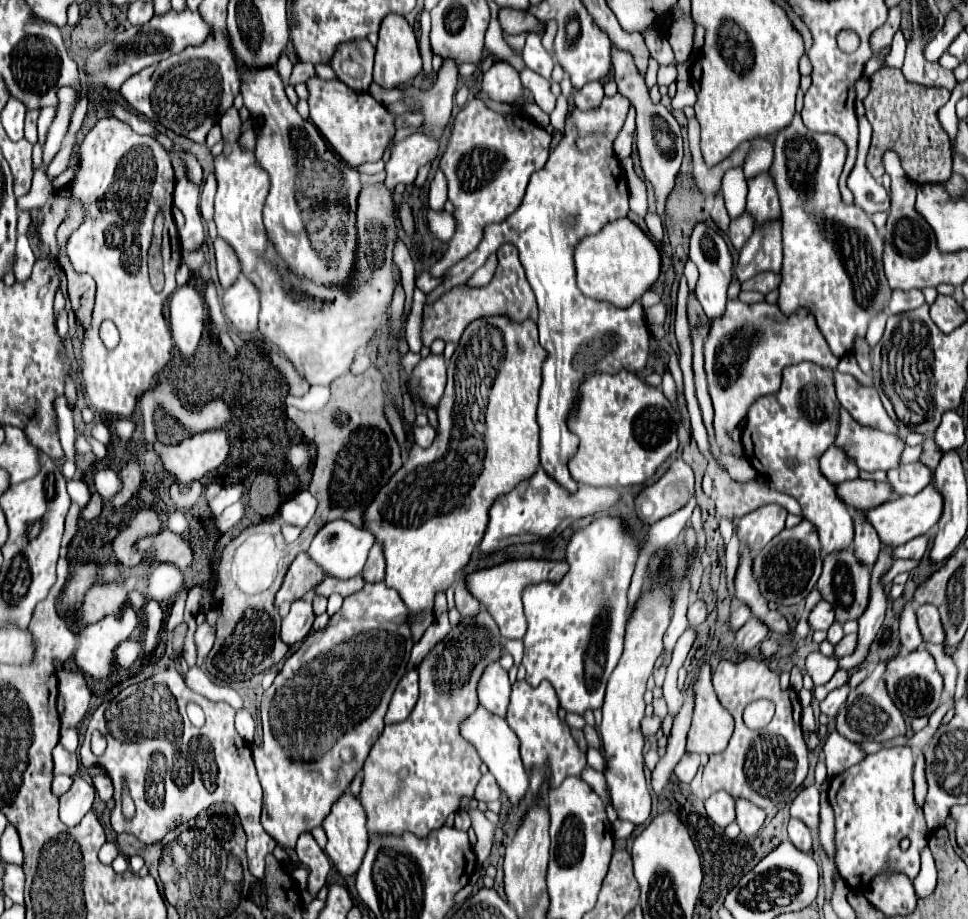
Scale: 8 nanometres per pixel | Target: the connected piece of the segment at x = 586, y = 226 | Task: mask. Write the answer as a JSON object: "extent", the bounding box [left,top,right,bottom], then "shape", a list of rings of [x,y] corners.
{"extent":[425,95,651,491],"shape":[[[623,95],[605,97],[599,109],[573,109],[565,125],[565,137],[551,151],[543,169],[531,175],[521,207],[499,225],[489,225],[485,237],[467,259],[447,269],[441,285],[427,295],[425,303],[463,285],[491,253],[503,243],[513,243],[519,251],[521,265],[539,305],[539,343],[545,347],[543,383],[539,393],[537,421],[541,427],[541,465],[565,489],[577,491],[577,483],[569,475],[567,459],[577,452],[578,437],[567,433],[567,417],[577,401],[577,387],[595,373],[617,373],[621,369],[639,373],[651,357],[651,331],[643,319],[639,301],[619,309],[605,301],[587,299],[575,285],[573,247],[587,235],[597,233],[609,221],[627,217],[629,189],[621,175],[619,161],[613,151],[613,141],[621,131],[629,111],[629,101]]]}

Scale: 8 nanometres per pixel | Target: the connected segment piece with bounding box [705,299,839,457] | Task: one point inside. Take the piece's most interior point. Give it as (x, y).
(747, 348)

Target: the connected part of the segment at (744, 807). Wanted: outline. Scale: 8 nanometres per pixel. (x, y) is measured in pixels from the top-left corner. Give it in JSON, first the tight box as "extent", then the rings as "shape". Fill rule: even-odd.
{"extent":[737,799,765,835],"shape":[[[737,799],[737,823],[741,827],[741,833],[745,835],[757,833],[763,821],[765,821],[765,809],[753,805],[747,799]]]}

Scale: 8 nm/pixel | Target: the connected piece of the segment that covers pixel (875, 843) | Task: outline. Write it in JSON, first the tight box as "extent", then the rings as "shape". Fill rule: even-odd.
{"extent":[827,747,929,893],"shape":[[[891,747],[875,755],[867,755],[865,761],[833,777],[827,791],[827,801],[835,813],[835,865],[851,891],[865,893],[877,875],[905,873],[911,881],[917,877],[919,853],[927,845],[929,829],[921,807],[913,797],[913,753],[909,747]],[[903,837],[911,839],[911,847],[907,851],[899,849],[899,841]]]}

